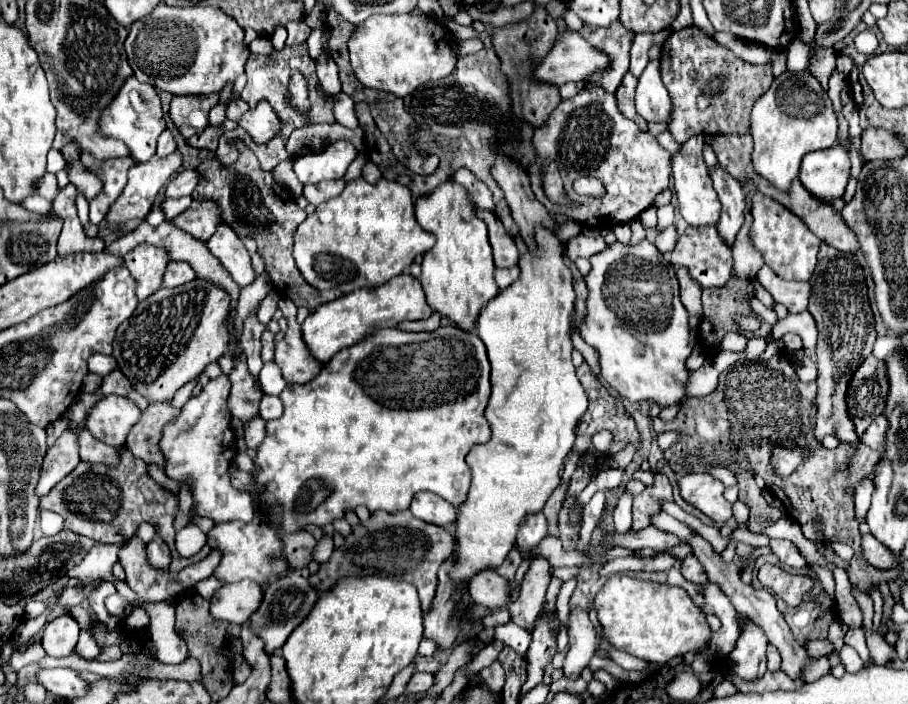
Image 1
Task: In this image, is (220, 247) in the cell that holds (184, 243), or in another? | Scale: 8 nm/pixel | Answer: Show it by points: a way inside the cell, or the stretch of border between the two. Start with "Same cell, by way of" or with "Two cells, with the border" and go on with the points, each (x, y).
Two cells, with the border (205, 243), (206, 248), (218, 258), (222, 266), (226, 268), (231, 277), (241, 287)

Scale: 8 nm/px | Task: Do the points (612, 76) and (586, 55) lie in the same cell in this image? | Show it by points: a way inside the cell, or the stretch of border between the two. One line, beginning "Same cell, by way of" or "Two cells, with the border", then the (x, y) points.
Two cells, with the border (577, 33), (582, 38), (585, 38), (596, 50), (606, 53), (606, 56), (610, 59), (610, 65), (606, 69), (596, 70), (585, 82)

